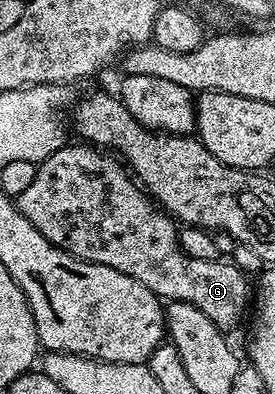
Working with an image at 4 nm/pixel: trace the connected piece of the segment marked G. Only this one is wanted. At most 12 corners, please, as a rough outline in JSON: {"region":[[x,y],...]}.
{"region":[[60,145],[17,206],[86,263],[197,305],[224,333],[248,276],[179,248],[106,150]]}

